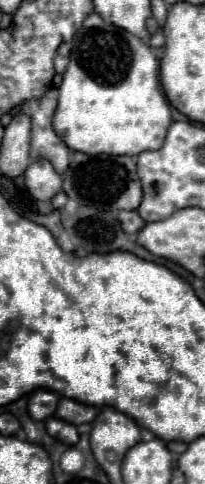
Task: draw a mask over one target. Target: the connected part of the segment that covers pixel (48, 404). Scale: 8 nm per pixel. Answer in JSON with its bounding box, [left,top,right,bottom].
[28,390,60,420]

